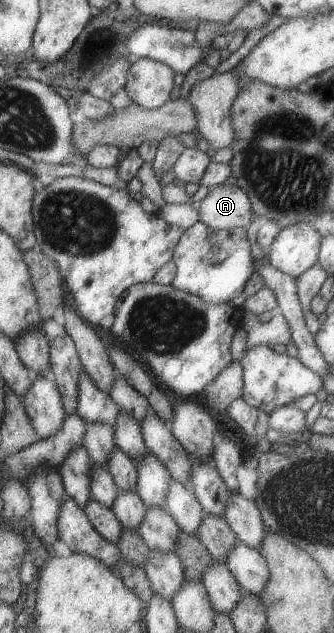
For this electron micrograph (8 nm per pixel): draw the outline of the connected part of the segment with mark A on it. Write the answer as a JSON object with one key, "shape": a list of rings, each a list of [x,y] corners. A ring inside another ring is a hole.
{"shape":[[[218,184],[210,188],[195,206],[199,222],[212,230],[233,227],[246,230],[255,215],[246,194],[235,185]]]}

